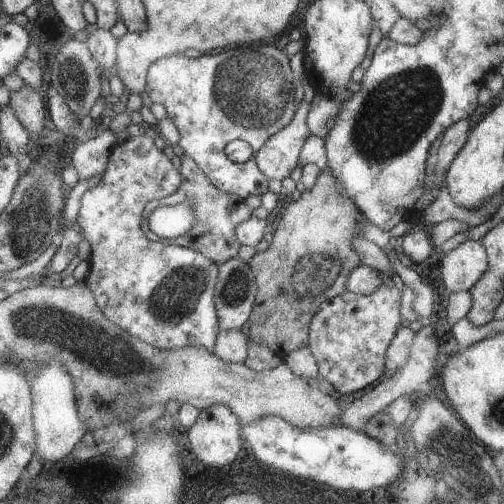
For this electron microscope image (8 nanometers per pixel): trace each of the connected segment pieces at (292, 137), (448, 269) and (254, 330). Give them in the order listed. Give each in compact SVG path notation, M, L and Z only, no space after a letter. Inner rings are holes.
M296 103L293 119L282 130L267 138L253 156L257 169L268 180L282 181L289 177L297 165L300 150L310 133L306 126L306 115L310 103Z
M467 240L455 248L448 248L445 256L441 260L441 280L443 281L443 286L449 293L469 291L471 286L474 286L475 282L479 281L479 278L487 268L488 259L483 246L479 241L473 242Z
M328 166L320 170L313 187L285 208L275 232L269 238L269 247L264 252L255 252L248 264L255 278L256 296L246 326L242 329L243 334L249 341L273 351L281 360L292 350L308 347L310 321L319 304L344 293L349 272L360 264L350 241L356 235L362 235L359 222L365 218L347 196L338 194L335 183Z

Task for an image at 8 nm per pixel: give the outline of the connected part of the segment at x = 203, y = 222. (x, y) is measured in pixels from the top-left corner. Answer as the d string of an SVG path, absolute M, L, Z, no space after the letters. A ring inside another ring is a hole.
M182 155L179 157L181 162L181 170L179 175L181 176L181 183L179 189L170 196L163 199L153 200L147 202L145 209L142 213L142 220L140 222L141 230L147 230L147 214L151 213L155 208L177 205L184 199L192 199L194 201L194 214L196 222L193 228L191 228L184 236L173 238L173 240L163 240L157 238L155 234L149 234L147 238L151 238L151 241L157 243L173 242L173 245L177 247L184 247L192 249L194 252L202 253L206 255L213 263L219 266L221 263L236 257L240 248L240 243L237 241L235 235L235 228L244 221L247 221L252 217L252 211L245 206L237 196L219 191L214 188L208 179L203 175L203 172L188 158Z

